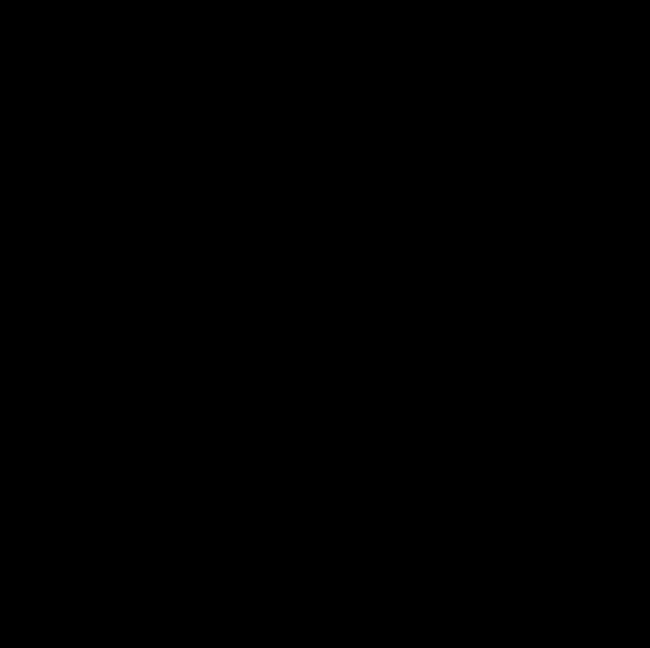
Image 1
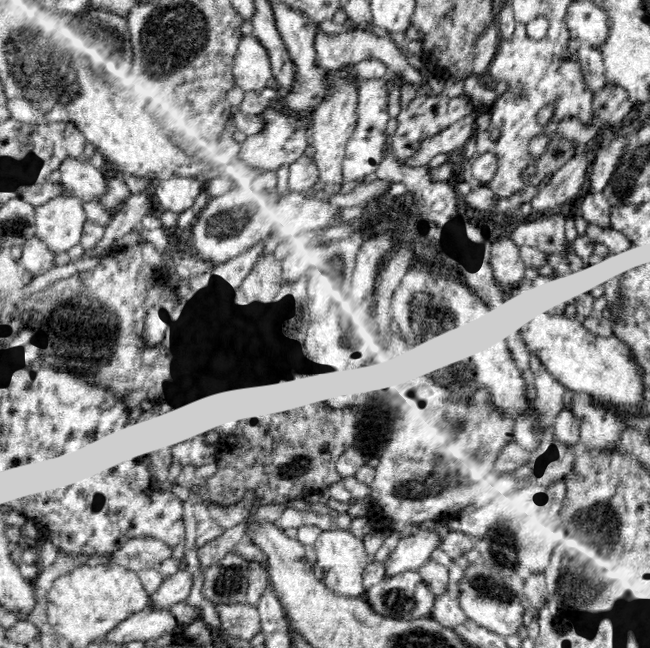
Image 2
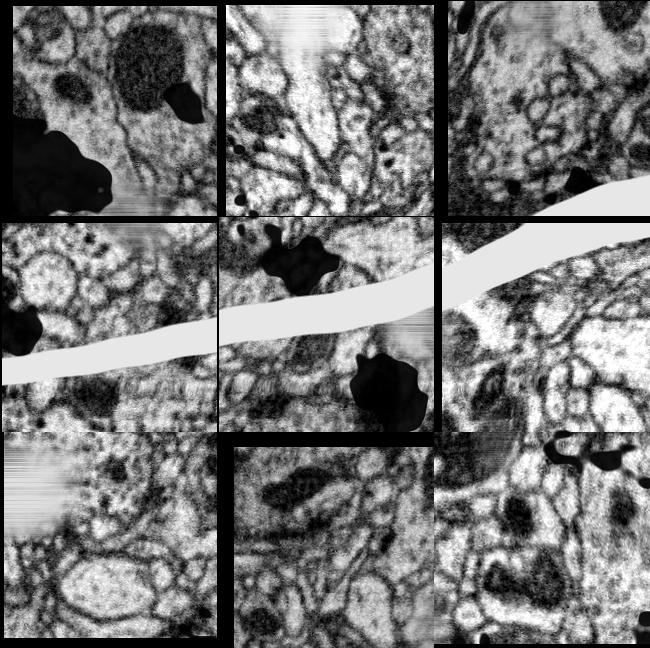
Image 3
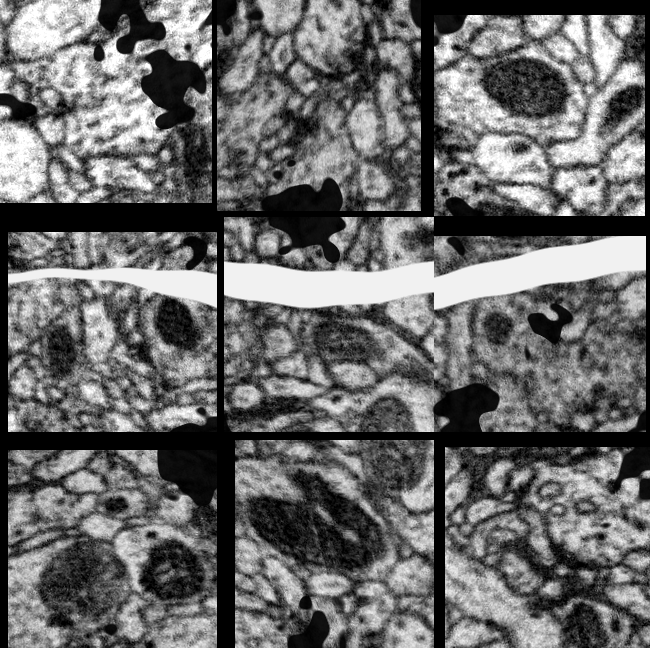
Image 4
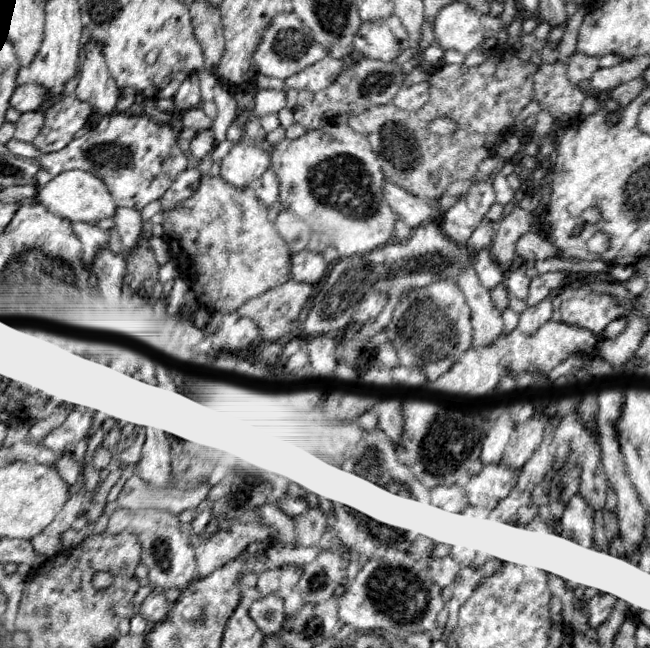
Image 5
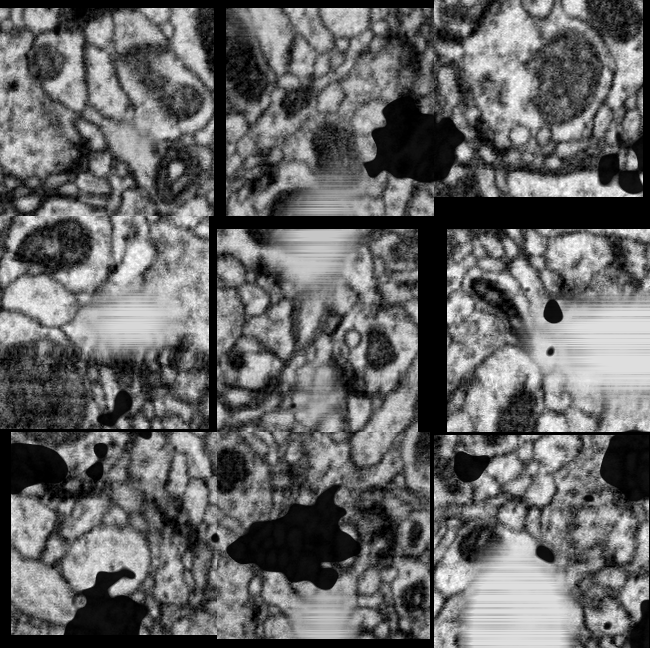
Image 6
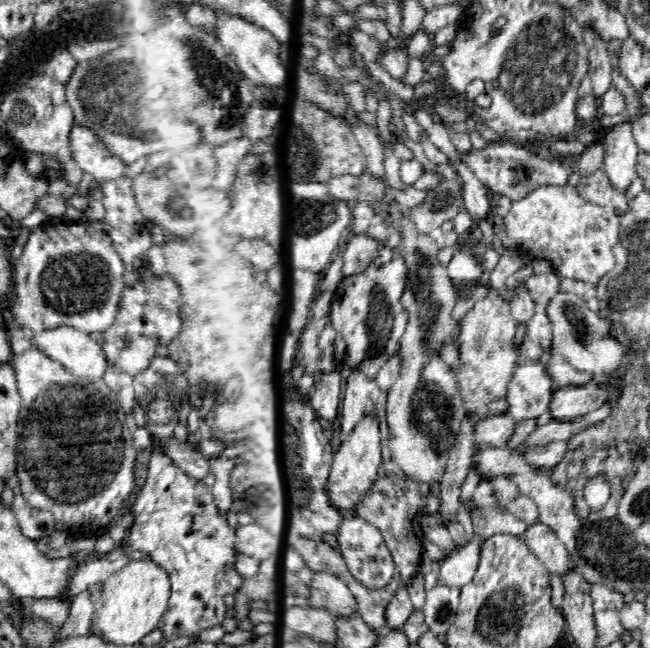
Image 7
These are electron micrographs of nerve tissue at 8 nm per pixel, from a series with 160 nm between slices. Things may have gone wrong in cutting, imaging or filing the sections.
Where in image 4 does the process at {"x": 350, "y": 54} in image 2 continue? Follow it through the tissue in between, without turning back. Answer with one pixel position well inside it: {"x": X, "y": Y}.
{"x": 541, "y": 202}

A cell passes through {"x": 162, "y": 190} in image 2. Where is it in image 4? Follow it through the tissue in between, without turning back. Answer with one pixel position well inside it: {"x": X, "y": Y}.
{"x": 365, "y": 125}

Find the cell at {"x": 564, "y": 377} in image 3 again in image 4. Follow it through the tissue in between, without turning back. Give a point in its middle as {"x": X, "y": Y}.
{"x": 330, "y": 586}

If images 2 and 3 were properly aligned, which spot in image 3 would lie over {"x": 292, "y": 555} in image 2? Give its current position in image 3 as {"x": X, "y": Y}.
{"x": 320, "y": 585}

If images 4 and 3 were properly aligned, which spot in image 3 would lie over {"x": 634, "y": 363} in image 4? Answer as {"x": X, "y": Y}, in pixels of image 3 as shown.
{"x": 394, "y": 52}

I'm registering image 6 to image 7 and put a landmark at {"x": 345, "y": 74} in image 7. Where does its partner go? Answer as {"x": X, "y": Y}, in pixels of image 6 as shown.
{"x": 393, "y": 86}

